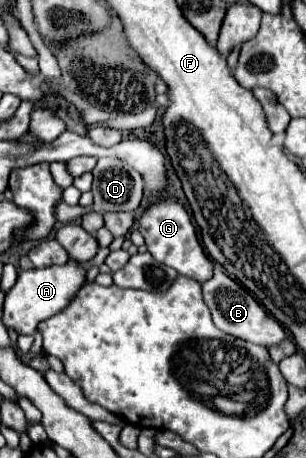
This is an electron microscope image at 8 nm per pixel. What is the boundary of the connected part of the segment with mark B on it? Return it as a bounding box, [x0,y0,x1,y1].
[202,263,286,347]

